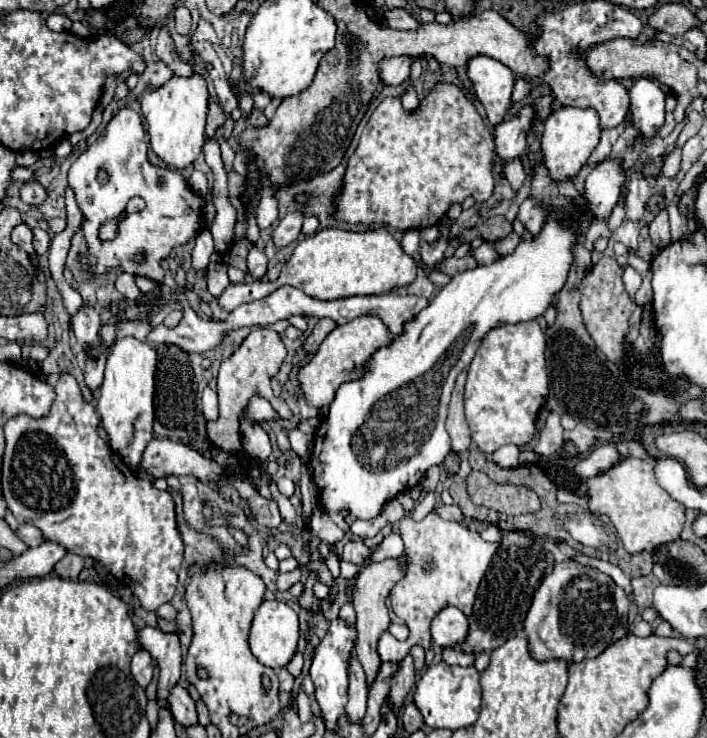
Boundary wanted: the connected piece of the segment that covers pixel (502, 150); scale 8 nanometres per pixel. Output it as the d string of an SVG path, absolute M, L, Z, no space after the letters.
M524 105L518 111L518 117L510 117L494 127L496 153L502 161L522 155L522 151L526 149L526 133L530 129L534 115L536 115L536 107Z

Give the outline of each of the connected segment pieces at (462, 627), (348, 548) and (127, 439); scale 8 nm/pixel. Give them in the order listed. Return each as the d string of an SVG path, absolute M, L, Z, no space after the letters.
M444 607L432 621L432 639L440 647L452 647L466 639L468 619L456 607Z
M348 541L344 545L344 553L342 559L350 561L350 563L364 563L370 555L370 549L364 545L364 541Z
M124 337L118 339L116 345L110 349L96 409L100 413L102 427L110 439L110 447L122 457L122 461L130 469L138 469L142 453L152 439L154 371L156 371L156 351L150 345L134 337Z

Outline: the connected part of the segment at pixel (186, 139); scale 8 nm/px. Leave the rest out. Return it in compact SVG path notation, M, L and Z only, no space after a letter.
M202 73L190 77L174 75L170 81L142 97L142 115L148 123L152 151L172 169L184 169L202 153L206 141L206 115L208 115L208 85Z

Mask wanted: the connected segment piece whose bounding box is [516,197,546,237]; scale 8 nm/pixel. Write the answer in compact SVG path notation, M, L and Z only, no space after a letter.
M530 197L520 205L518 215L516 215L516 219L518 219L518 221L522 221L522 223L524 223L524 227L532 233L532 237L538 237L538 233L542 231L544 217L546 217L544 209L542 209L540 205L536 205Z

